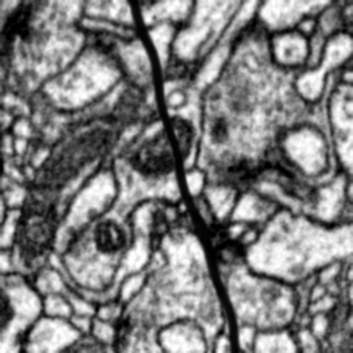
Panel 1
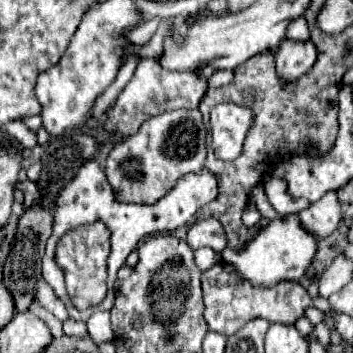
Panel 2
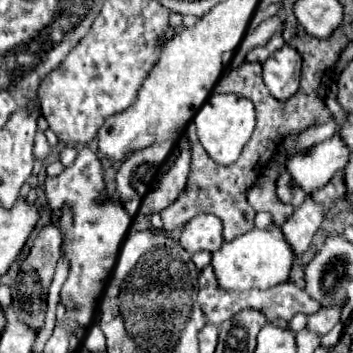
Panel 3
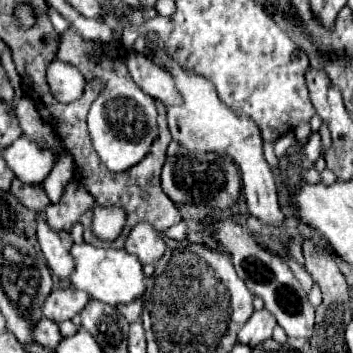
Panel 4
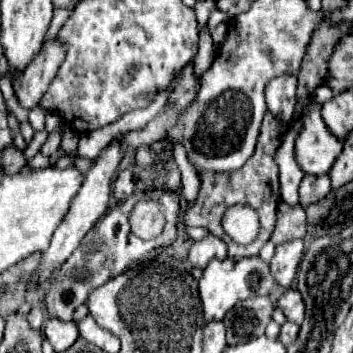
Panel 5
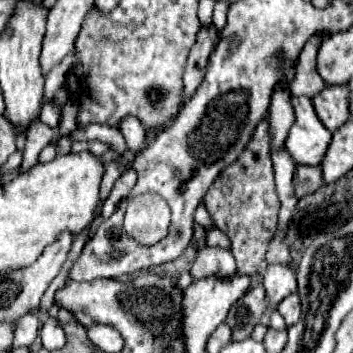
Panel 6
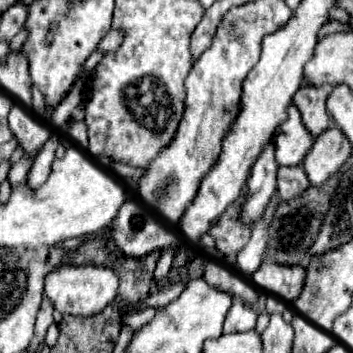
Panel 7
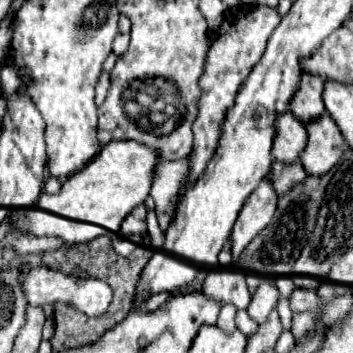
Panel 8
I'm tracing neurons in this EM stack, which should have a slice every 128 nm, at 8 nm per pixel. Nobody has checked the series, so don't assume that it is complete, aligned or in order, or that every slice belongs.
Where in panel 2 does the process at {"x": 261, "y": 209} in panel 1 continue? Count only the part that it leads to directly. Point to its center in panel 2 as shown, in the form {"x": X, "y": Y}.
{"x": 280, "y": 201}

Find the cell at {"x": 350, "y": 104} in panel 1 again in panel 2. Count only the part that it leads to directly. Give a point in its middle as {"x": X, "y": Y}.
{"x": 307, "y": 179}

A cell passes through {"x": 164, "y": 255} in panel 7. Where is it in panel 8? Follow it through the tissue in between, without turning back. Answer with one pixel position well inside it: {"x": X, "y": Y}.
{"x": 153, "y": 228}

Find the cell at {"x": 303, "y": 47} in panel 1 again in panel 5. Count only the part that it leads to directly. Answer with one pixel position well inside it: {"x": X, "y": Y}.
{"x": 281, "y": 92}

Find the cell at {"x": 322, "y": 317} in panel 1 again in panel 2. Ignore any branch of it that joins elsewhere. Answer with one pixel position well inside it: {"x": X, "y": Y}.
{"x": 322, "y": 331}

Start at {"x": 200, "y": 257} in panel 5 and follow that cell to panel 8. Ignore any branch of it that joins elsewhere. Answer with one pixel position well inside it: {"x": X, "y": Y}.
{"x": 227, "y": 281}

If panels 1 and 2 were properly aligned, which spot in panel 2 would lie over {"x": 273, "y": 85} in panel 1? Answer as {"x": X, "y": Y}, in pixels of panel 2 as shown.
{"x": 281, "y": 83}

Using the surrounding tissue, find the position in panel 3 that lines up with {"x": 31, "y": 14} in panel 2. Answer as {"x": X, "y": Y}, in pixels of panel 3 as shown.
{"x": 34, "y": 15}

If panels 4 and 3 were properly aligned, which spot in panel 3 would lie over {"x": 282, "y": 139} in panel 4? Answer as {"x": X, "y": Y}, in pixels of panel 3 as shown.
{"x": 77, "y": 142}

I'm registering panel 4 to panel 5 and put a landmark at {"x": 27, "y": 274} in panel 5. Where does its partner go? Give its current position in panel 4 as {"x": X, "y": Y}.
{"x": 325, "y": 274}

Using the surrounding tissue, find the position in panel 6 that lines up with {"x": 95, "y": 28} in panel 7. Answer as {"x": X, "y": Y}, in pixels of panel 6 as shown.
{"x": 101, "y": 20}

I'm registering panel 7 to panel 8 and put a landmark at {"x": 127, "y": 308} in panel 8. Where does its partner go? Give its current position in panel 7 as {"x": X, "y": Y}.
{"x": 129, "y": 316}

